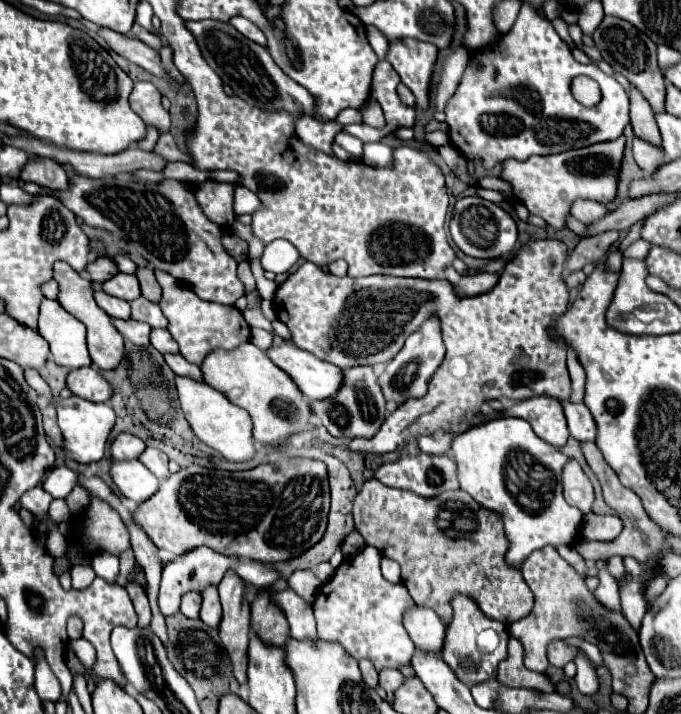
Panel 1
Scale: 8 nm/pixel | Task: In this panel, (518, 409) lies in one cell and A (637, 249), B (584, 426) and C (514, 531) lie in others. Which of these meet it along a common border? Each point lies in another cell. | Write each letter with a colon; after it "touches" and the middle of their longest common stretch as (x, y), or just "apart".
A: apart
B: touches (564, 417)
C: touches (532, 430)

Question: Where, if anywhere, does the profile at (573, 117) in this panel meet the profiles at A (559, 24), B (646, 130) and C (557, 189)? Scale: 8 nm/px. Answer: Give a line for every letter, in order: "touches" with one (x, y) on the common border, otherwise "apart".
A: touches (560, 36)
B: touches (628, 107)
C: touches (560, 152)

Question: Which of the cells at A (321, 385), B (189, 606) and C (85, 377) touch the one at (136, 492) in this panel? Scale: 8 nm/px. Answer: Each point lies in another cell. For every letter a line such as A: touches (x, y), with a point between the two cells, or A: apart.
A: apart
B: apart
C: apart

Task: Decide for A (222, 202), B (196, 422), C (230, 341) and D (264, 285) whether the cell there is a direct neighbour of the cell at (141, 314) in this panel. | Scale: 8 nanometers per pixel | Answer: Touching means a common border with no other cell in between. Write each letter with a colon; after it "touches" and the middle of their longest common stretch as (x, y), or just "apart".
A: apart
B: apart
C: touches (163, 314)
D: apart

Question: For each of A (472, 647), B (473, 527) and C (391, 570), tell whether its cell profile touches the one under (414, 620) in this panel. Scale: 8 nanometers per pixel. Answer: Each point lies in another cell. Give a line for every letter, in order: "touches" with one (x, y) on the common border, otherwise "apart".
A: touches (443, 640)
B: touches (432, 610)
C: apart

